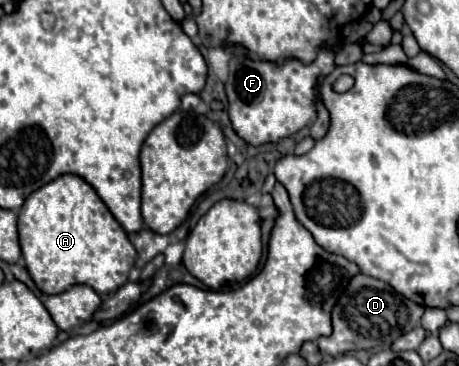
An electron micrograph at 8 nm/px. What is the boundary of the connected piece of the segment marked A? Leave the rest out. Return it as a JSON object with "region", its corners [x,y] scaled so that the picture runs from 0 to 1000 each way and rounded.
{"region":[[[131,478],[126,489],[78,516],[39,577],[39,637],[57,735],[74,779],[105,806],[135,801],[157,779],[196,779],[218,806],[240,806],[279,768],[279,740],[296,713],[296,680],[288,675],[275,631],[244,593],[214,527],[170,478]]]}

